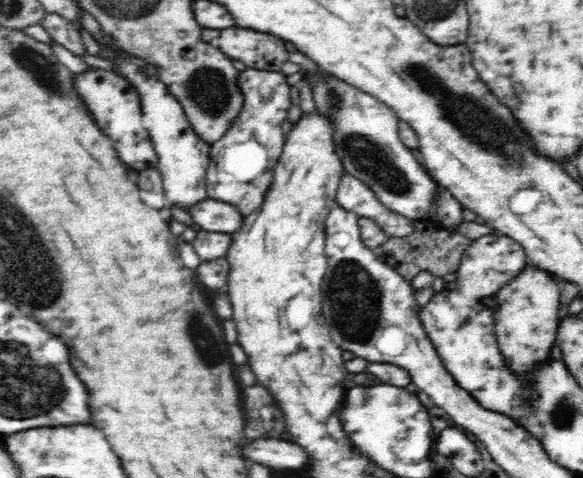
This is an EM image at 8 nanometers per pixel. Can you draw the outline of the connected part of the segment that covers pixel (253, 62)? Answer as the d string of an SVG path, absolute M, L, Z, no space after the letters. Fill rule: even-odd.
M237 26L221 30L213 46L233 61L259 71L279 72L290 55L281 38Z

